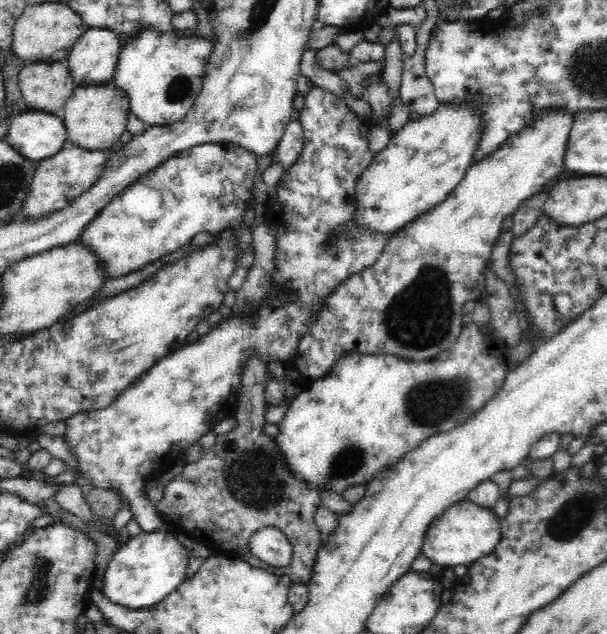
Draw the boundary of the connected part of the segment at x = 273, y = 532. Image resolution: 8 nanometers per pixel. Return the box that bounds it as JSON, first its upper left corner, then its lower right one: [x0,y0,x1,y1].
[248,527,292,567]

